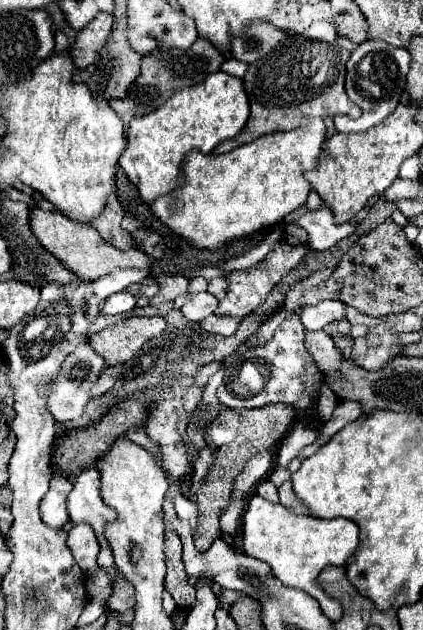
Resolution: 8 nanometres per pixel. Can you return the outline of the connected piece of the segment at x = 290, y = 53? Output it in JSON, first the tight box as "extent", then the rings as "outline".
{"extent":[213,23,361,153],"outline":[[[331,23],[315,25],[301,35],[287,37],[265,57],[249,65],[249,71],[243,77],[245,91],[251,103],[249,121],[245,123],[243,131],[237,137],[219,143],[213,149],[213,153],[227,153],[267,133],[291,131],[299,127],[305,119],[313,119],[313,117],[349,115],[357,119],[361,115],[361,109],[349,101],[343,85],[347,59],[349,59],[349,51],[339,47],[337,33]]]}

